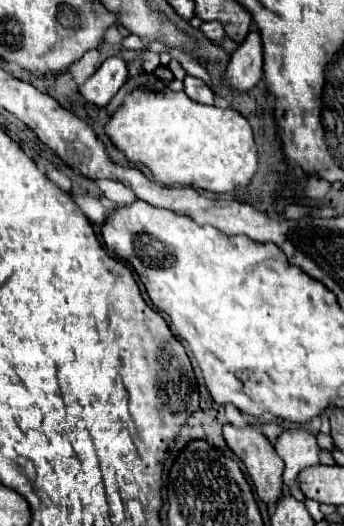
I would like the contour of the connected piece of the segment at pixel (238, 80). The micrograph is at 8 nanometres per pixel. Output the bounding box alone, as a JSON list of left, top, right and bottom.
[227,30,263,90]

